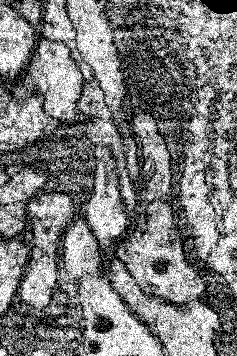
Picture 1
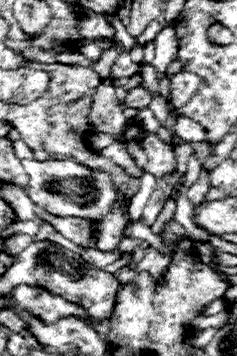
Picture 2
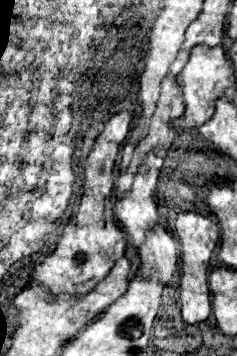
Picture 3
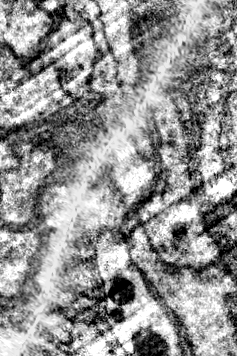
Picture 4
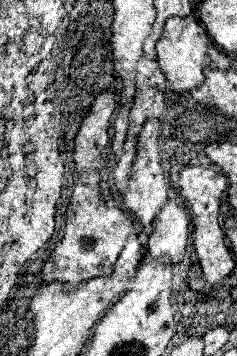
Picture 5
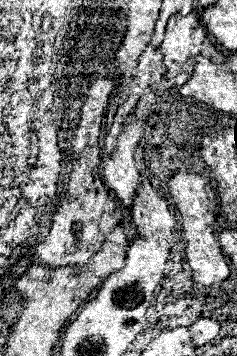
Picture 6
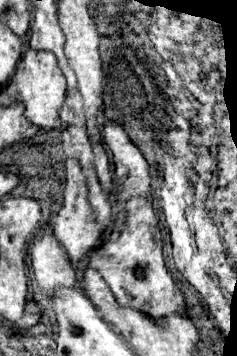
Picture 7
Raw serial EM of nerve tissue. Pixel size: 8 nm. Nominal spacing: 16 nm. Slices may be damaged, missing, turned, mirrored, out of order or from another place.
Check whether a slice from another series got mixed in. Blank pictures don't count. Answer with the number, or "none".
2

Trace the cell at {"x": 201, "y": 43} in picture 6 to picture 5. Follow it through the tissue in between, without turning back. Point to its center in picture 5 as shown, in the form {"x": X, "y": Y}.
{"x": 186, "y": 48}

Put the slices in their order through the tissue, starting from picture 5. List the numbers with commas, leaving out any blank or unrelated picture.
5, 7, 1, 3, 4, 6

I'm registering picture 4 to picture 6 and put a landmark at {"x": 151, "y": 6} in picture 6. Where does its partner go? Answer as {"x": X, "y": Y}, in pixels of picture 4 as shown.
{"x": 108, "y": 8}

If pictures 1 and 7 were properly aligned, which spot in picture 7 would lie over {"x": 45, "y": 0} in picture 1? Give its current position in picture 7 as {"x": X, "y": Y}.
{"x": 33, "y": 9}

